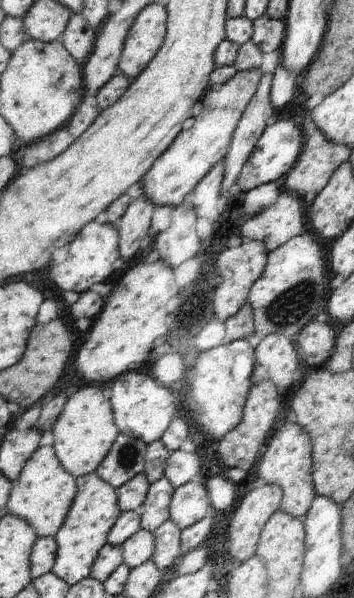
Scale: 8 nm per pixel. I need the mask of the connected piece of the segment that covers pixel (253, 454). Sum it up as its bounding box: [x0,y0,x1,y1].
[217,381,282,472]

